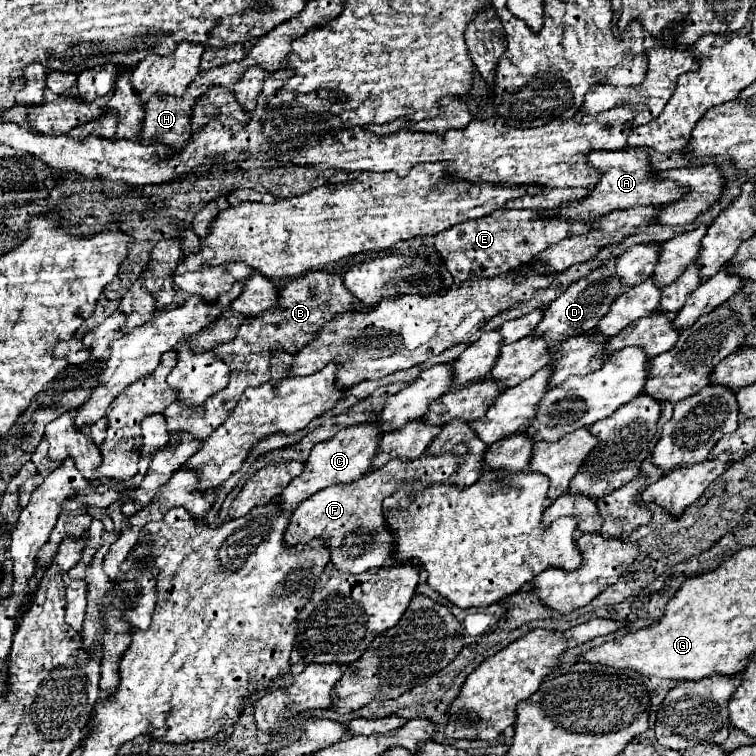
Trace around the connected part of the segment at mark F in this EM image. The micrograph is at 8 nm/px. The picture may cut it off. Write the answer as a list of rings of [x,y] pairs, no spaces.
[[[456,443],[452,447],[452,453],[442,455],[430,455],[424,453],[420,459],[394,459],[380,469],[374,469],[366,475],[362,475],[358,481],[352,483],[340,483],[326,487],[324,491],[318,491],[310,495],[304,503],[296,507],[292,513],[290,525],[284,533],[286,545],[306,543],[314,537],[322,537],[330,545],[330,563],[338,567],[340,571],[368,571],[370,567],[382,567],[392,559],[394,553],[394,539],[386,539],[386,527],[384,527],[384,513],[382,513],[382,501],[384,497],[392,495],[396,487],[400,487],[402,481],[422,477],[426,483],[442,481],[446,483],[456,467],[460,467],[462,457],[466,457],[468,445]]]

